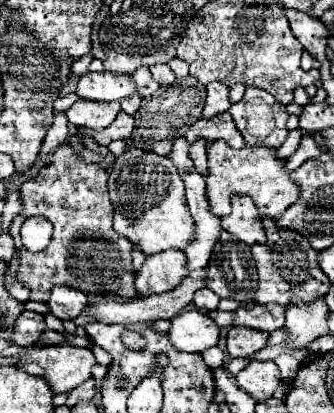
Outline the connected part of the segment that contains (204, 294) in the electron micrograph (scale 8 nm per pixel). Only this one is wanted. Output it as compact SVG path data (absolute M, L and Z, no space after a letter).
M200 288L194 294L194 304L202 310L214 310L214 308L218 308L218 302L220 302L220 298L210 288Z

